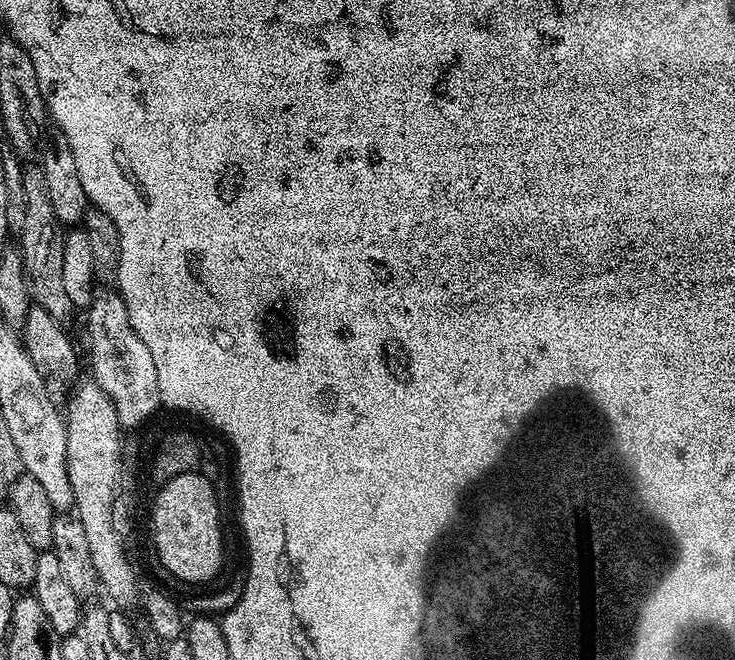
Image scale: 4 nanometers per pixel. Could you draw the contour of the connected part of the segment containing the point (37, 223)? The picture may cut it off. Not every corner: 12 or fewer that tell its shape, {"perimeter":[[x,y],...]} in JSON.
{"perimeter":[[39,166],[24,172],[18,251],[28,294],[61,322],[66,232]]}

